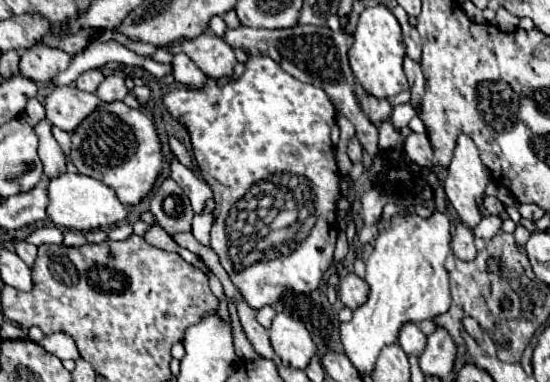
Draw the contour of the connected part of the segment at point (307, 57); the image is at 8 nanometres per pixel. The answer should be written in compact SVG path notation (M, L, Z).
M241 25L237 29L227 29L223 39L233 49L241 47L245 53L251 51L251 53L267 55L275 63L279 63L281 69L287 71L289 75L293 75L295 79L323 89L327 93L327 97L331 99L333 107L337 109L337 115L349 119L353 123L363 149L373 158L379 156L378 129L363 113L363 109L355 97L355 75L353 75L349 61L347 61L351 35L347 35L343 29L335 33L329 27L311 27L311 25L297 25L291 29L273 29L273 31Z

